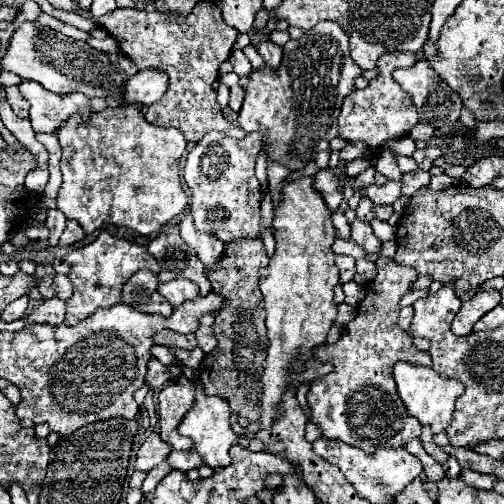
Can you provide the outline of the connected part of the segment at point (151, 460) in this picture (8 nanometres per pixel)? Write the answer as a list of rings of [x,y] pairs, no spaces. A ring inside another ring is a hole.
[[[152,433],[140,447],[138,457],[136,457],[136,469],[140,471],[150,471],[158,463],[162,463],[170,455],[172,447],[160,439],[158,433]]]

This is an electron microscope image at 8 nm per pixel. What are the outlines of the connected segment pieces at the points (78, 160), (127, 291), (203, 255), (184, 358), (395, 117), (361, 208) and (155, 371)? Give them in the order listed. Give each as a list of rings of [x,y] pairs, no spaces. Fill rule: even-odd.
[[[116,107],[92,113],[88,121],[80,119],[80,115],[68,117],[58,129],[58,139],[62,145],[60,169],[64,181],[56,203],[66,219],[78,221],[86,233],[94,233],[104,223],[112,223],[130,227],[140,235],[152,235],[186,209],[186,193],[180,183],[180,159],[186,153],[186,139],[178,129],[148,123],[136,107]]]
[[[140,269],[140,271],[136,271],[136,273],[124,283],[124,287],[122,287],[122,303],[132,305],[132,307],[134,307],[136,311],[140,311],[140,313],[160,313],[160,315],[164,315],[164,317],[170,317],[172,311],[174,311],[174,307],[158,293],[158,279],[156,279],[156,275],[154,275],[150,269]]]
[[[186,215],[180,221],[180,235],[184,237],[184,241],[188,245],[192,245],[192,249],[196,249],[196,253],[204,265],[214,265],[222,259],[224,243],[218,237],[212,237],[210,233],[198,231],[194,227],[194,219],[190,215]]]
[[[196,347],[196,349],[192,349],[192,351],[182,351],[182,349],[172,349],[172,351],[174,351],[176,357],[178,357],[186,367],[190,367],[190,369],[198,369],[200,361],[204,359],[204,353],[202,353],[200,347]]]
[[[386,53],[384,57],[380,57],[378,61],[378,71],[380,77],[370,81],[370,85],[366,89],[356,89],[350,97],[346,97],[340,117],[338,117],[338,135],[350,143],[356,141],[364,141],[370,147],[370,153],[378,153],[378,149],[394,139],[394,137],[402,137],[408,135],[410,129],[420,121],[416,107],[412,103],[412,99],[408,97],[406,91],[402,91],[402,87],[392,79],[392,71],[398,67],[410,67],[416,61],[416,53]]]
[[[362,197],[356,207],[356,215],[360,219],[374,219],[374,203],[368,197]]]
[[[154,357],[148,363],[146,383],[148,383],[150,389],[160,389],[166,383],[166,367],[158,359],[154,359]]]

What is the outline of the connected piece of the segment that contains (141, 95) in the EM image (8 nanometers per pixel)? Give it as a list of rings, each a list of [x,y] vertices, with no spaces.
[[[144,69],[128,79],[126,99],[140,101],[142,105],[156,103],[168,89],[168,75],[160,69]]]

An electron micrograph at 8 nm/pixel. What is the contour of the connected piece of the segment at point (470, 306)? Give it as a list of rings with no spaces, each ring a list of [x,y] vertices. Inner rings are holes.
[[[496,289],[476,293],[472,299],[462,303],[456,319],[452,321],[452,333],[454,335],[470,335],[474,323],[480,317],[484,317],[498,303],[500,303],[500,291],[496,291]]]

